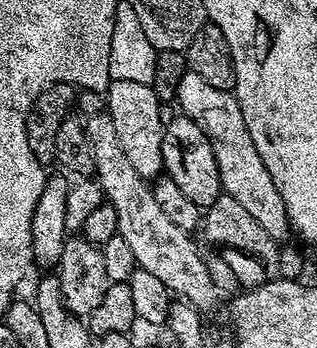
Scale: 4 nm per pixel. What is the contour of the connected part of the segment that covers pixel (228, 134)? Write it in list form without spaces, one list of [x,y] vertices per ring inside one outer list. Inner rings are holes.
[[[188,71],[180,79],[176,105],[181,116],[192,119],[208,135],[212,155],[216,155],[216,167],[220,167],[223,194],[236,199],[274,241],[286,243],[292,237],[288,211],[284,199],[280,199],[280,191],[276,191],[276,183],[272,183],[272,175],[268,175],[268,167],[264,167],[264,159],[260,159],[260,151],[256,151],[256,143],[252,143],[252,135],[248,135],[237,96],[231,91],[220,91],[220,87],[211,87],[202,76]]]

